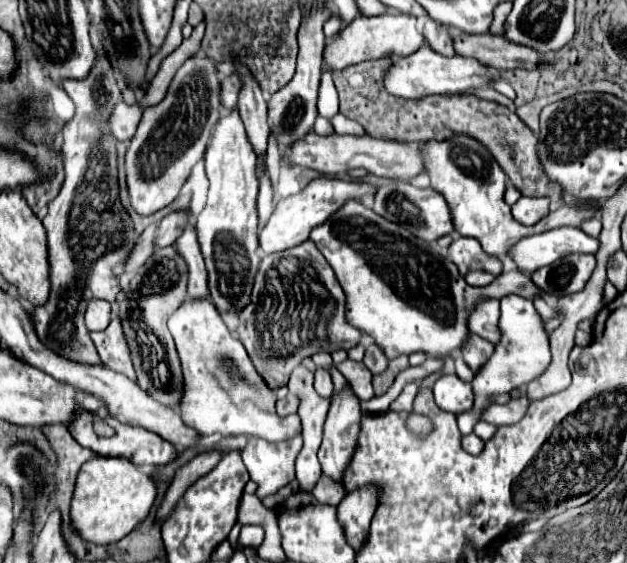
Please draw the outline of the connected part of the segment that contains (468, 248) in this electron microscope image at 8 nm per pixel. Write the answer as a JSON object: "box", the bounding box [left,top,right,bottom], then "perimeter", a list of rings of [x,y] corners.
{"box":[449,236,503,276],"perimeter":[[[461,236],[461,238],[453,240],[453,244],[449,246],[449,256],[457,264],[461,274],[465,274],[471,268],[479,268],[479,270],[487,270],[497,276],[503,270],[503,264],[497,258],[485,254],[481,250],[481,244],[477,244],[477,240],[473,240],[473,238]]]}

